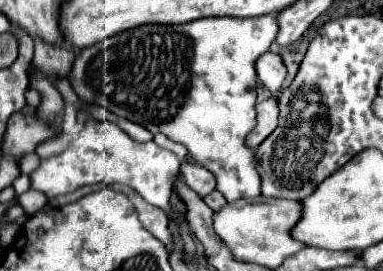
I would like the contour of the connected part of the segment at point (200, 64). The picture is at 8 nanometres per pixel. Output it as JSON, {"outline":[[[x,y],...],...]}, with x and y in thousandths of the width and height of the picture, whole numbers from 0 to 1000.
{"outline":[[[676,59],[661,74],[598,74],[598,66],[525,66],[525,74],[504,74],[488,89],[373,89],[342,111],[326,111],[316,125],[285,133],[253,162],[243,162],[238,177],[217,177],[206,192],[206,207],[191,229],[191,258],[180,273],[185,317],[196,332],[196,347],[222,369],[222,376],[253,376],[264,384],[274,406],[295,413],[300,428],[332,435],[352,458],[368,458],[373,472],[384,472],[389,487],[410,494],[426,487],[436,509],[483,531],[483,546],[493,554],[493,568],[504,576],[509,598],[520,598],[525,613],[535,613],[540,627],[551,627],[567,657],[567,701],[582,708],[582,723],[598,745],[629,738],[629,731],[671,731],[681,723],[681,649],[671,635],[671,583],[666,583],[666,554],[655,539],[645,539],[645,502],[661,487],[661,472],[671,465],[671,406],[666,406],[666,369],[671,369],[671,258],[666,258],[666,229],[671,214],[702,185],[702,170],[713,162],[723,133],[723,89],[718,89],[718,59]]]}

